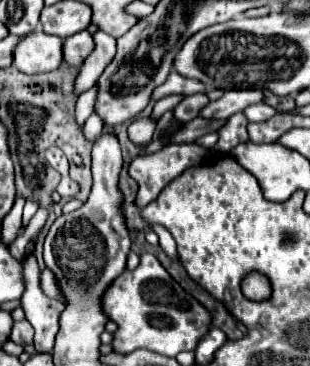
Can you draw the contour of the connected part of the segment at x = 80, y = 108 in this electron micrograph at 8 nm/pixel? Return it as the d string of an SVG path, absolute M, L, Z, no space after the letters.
M97 85L79 95L79 101L77 101L77 107L75 107L75 117L77 117L79 125L83 125L87 121L87 117L93 113L95 99L97 99Z

